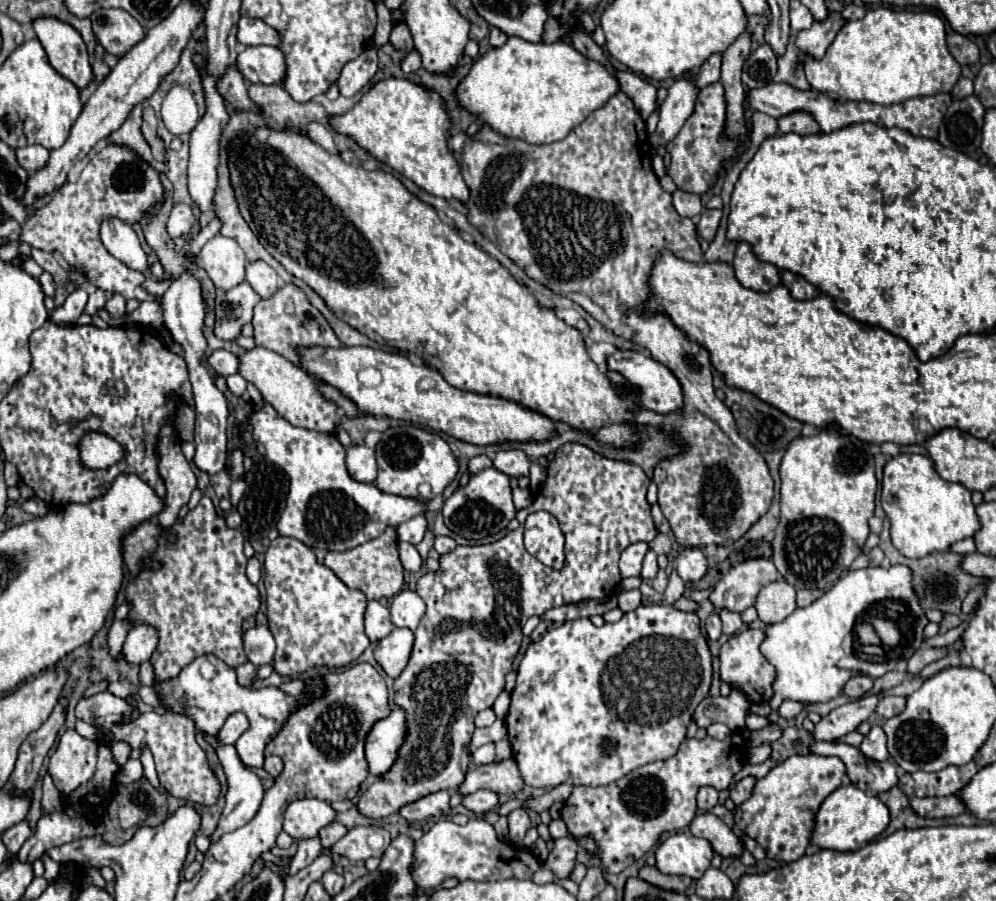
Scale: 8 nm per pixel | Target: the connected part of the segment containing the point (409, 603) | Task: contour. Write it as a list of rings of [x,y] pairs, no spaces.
[[[402,590],[392,598],[390,618],[396,628],[416,630],[424,616],[424,610],[426,610],[426,604],[414,590]]]

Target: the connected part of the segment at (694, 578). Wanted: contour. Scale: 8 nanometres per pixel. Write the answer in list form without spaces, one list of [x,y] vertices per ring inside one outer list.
[[[684,548],[676,558],[676,570],[684,582],[698,582],[708,572],[706,556],[700,548]]]

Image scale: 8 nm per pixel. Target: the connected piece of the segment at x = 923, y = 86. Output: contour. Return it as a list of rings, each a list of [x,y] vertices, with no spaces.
[[[870,10],[862,20],[846,22],[820,60],[814,60],[814,56],[804,58],[806,80],[814,90],[826,92],[840,100],[864,100],[874,104],[896,104],[916,96],[950,92],[954,82],[960,78],[960,64],[950,56],[946,36],[942,36],[942,32],[942,18],[926,10]]]

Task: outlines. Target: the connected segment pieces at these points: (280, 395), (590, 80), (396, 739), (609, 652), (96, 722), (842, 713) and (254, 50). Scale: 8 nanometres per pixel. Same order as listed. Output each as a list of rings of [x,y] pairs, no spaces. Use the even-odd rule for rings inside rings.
[[[260,346],[246,350],[246,352],[240,352],[238,364],[240,364],[238,370],[246,378],[246,382],[254,384],[260,390],[260,394],[264,396],[264,400],[268,404],[274,404],[276,412],[284,420],[290,420],[290,424],[302,426],[308,430],[318,430],[318,432],[332,432],[334,430],[336,404],[322,398],[314,380],[302,368],[294,366],[292,362],[288,362],[280,354],[266,350],[266,348],[260,348]]]
[[[512,36],[502,48],[494,48],[474,62],[470,74],[458,86],[458,100],[468,112],[476,114],[504,136],[520,138],[528,144],[550,144],[566,138],[574,126],[586,120],[590,112],[602,108],[618,92],[620,82],[616,74],[610,72],[604,64],[582,56],[578,50],[574,50],[572,44],[562,40],[552,44],[532,44]]]
[[[394,708],[390,716],[378,720],[374,728],[370,728],[370,736],[366,736],[366,762],[370,774],[382,776],[390,770],[396,760],[396,752],[404,742],[406,720],[400,708]]]
[[[648,604],[648,606],[638,606],[636,610],[624,614],[618,622],[614,624],[604,624],[602,628],[596,628],[588,618],[564,622],[558,628],[548,630],[538,642],[532,642],[520,662],[518,668],[518,678],[516,678],[516,688],[512,692],[512,704],[506,716],[506,726],[508,726],[508,740],[512,744],[512,754],[516,754],[516,762],[520,768],[520,774],[524,782],[532,788],[554,788],[558,784],[572,784],[572,786],[606,786],[616,782],[618,778],[626,776],[634,768],[656,762],[656,760],[666,760],[678,752],[678,746],[686,738],[686,728],[692,720],[694,708],[698,702],[708,694],[712,684],[712,656],[708,642],[700,630],[700,620],[694,612],[680,612],[670,604]],[[610,736],[616,740],[616,750],[610,756],[600,754],[600,742]]]
[[[98,692],[90,698],[82,698],[76,706],[76,718],[102,730],[122,722],[132,714],[132,704],[126,698],[118,698],[112,692]]]
[[[864,696],[860,700],[854,700],[854,702],[848,702],[836,710],[832,710],[828,716],[824,716],[812,736],[814,740],[836,740],[836,738],[842,738],[850,732],[854,732],[858,728],[860,722],[868,720],[868,716],[876,710],[876,704],[882,696]]]
[[[248,46],[238,54],[236,68],[250,84],[280,84],[286,76],[286,58],[274,46]]]

